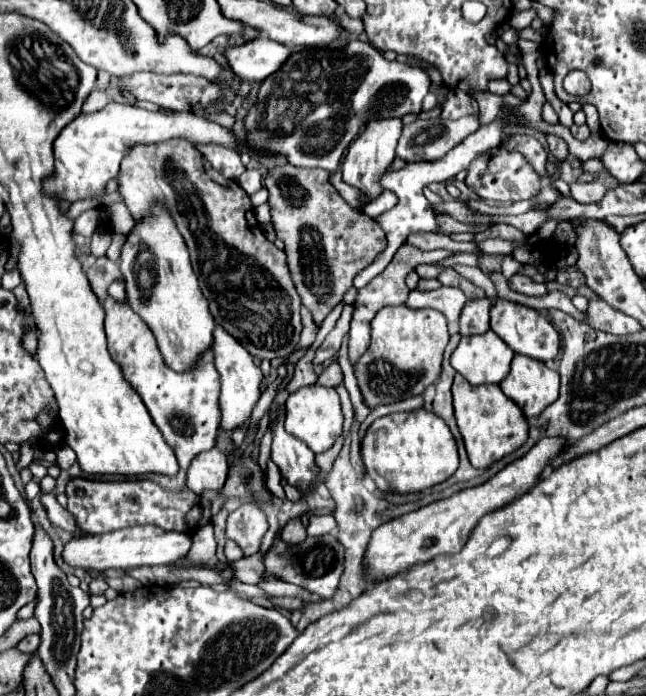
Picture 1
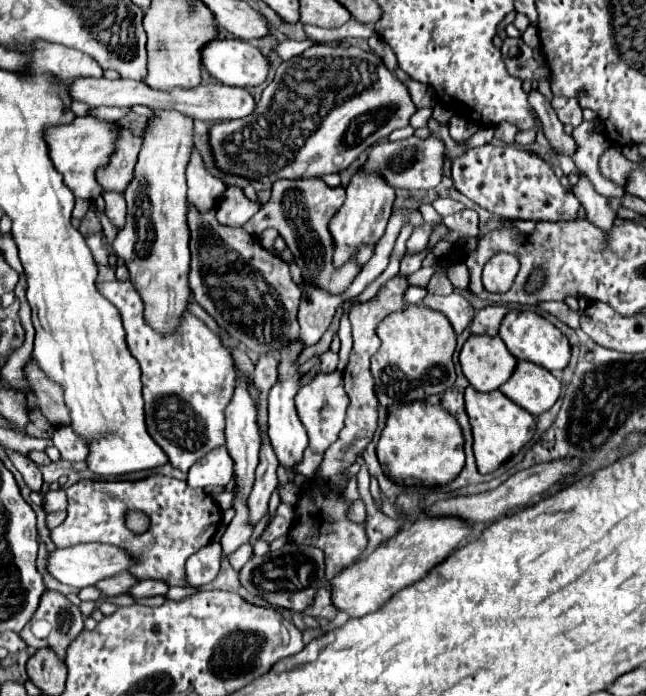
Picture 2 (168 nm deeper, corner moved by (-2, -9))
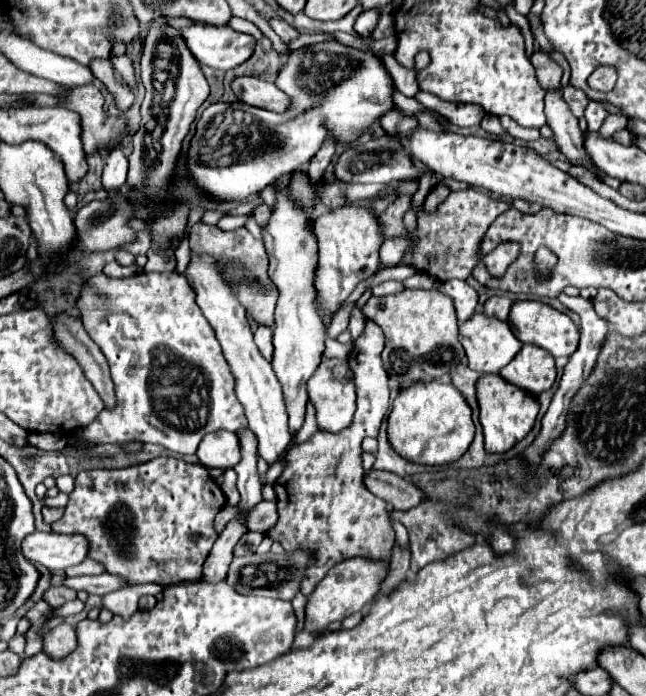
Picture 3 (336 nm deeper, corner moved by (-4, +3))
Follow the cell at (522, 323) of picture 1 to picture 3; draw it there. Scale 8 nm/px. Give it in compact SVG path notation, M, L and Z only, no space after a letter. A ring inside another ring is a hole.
M517 300L509 312L509 318L507 318L509 326L513 328L515 336L523 342L523 344L533 344L533 346L539 346L543 350L547 350L553 358L561 358L561 356L571 356L575 350L577 350L577 344L579 344L579 328L573 324L573 320L543 304L543 302L535 302L535 300Z

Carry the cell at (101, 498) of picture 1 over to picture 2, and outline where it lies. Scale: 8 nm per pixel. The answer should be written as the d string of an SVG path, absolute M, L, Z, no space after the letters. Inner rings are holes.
M161 474L135 482L79 480L65 492L69 498L69 508L65 522L51 530L51 540L55 546L71 546L79 542L113 544L123 548L135 562L127 570L129 574L137 580L163 580L167 586L189 586L185 578L185 562L193 552L213 540L223 518L223 510L215 504L213 496L205 494L201 488L191 488L187 482ZM129 510L143 510L151 518L151 526L145 534L137 536L127 530L125 516Z

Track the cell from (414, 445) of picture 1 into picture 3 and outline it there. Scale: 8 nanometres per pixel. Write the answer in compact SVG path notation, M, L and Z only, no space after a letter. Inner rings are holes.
M417 382L399 392L393 402L393 410L387 418L387 438L393 450L415 464L441 466L459 460L473 442L471 408L453 384Z

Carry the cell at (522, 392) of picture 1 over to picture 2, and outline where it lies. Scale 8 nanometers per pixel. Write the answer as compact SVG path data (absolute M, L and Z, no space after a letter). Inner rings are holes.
M519 362L513 376L501 384L499 390L533 416L539 416L557 402L561 394L561 382L543 366Z

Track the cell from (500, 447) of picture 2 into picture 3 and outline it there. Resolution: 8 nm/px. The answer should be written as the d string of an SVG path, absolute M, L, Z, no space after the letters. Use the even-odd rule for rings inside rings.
M485 374L477 380L477 402L481 410L479 422L483 426L487 454L499 454L511 450L519 440L523 440L531 432L539 412L539 404L529 392L509 384L499 374Z

